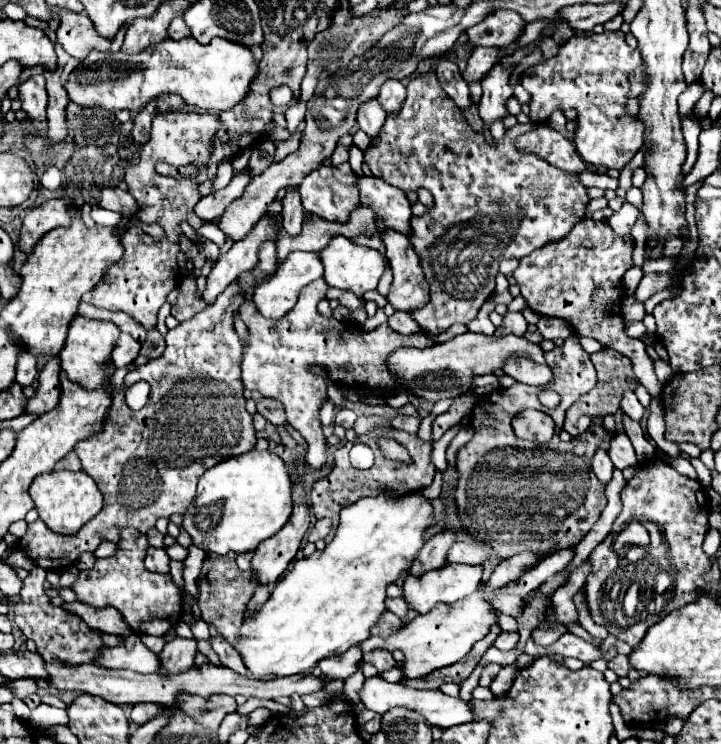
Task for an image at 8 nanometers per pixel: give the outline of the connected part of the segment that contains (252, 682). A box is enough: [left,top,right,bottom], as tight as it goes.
[47,663,323,707]

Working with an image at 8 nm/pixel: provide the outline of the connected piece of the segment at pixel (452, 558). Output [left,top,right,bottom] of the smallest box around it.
[447,543,489,565]

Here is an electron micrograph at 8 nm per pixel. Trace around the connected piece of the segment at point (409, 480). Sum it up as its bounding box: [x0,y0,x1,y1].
[311,433,435,527]

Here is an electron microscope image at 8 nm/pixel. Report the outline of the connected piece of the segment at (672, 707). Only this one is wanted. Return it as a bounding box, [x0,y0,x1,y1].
[613,675,693,725]

